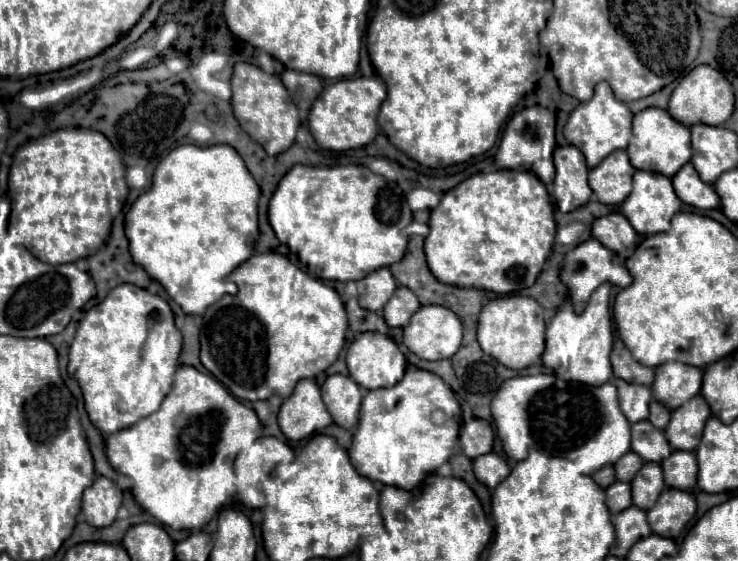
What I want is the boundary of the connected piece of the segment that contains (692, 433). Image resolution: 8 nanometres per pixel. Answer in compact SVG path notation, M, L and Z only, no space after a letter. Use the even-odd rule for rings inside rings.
M700 395L692 397L688 403L672 411L672 419L664 429L670 447L682 451L696 451L704 431L704 423L710 415L710 407Z

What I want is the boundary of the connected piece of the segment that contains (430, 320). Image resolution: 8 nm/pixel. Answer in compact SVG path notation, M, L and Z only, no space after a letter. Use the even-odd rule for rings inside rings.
M424 305L404 327L404 345L426 361L452 357L462 343L462 323L446 307Z

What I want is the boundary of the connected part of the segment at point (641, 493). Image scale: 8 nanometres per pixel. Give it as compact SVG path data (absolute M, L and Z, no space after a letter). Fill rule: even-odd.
M646 463L636 473L636 477L632 479L630 485L632 485L632 503L636 507L640 507L642 511L648 511L656 503L658 495L664 489L664 477L662 477L660 465L658 463Z

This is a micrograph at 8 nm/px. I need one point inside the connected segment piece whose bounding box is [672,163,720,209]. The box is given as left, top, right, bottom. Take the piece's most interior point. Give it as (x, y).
(689, 187)

